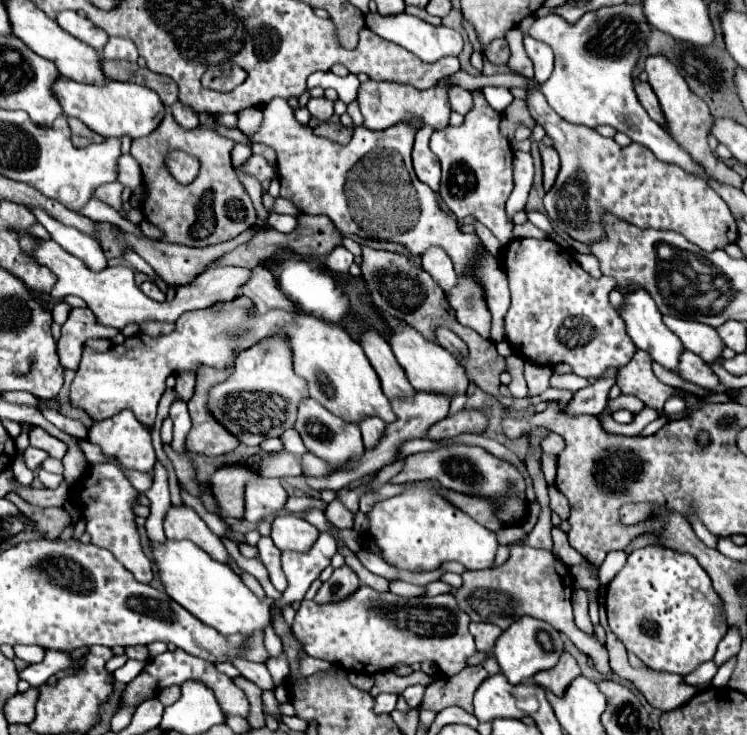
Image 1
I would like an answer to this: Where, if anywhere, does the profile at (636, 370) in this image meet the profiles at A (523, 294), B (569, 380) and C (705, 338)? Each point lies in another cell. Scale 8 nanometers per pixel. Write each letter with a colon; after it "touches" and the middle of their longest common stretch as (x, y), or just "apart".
A: touches (629, 360)
B: apart
C: apart

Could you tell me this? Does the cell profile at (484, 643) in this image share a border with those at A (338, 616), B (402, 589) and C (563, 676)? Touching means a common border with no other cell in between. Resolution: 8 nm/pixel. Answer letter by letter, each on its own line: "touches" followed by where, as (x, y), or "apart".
A: touches (473, 637)
B: apart
C: apart

